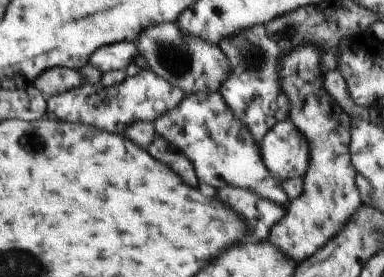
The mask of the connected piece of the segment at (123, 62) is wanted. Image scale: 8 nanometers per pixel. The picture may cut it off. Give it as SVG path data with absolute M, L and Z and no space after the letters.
M122 41L101 46L97 52L93 52L87 64L101 73L126 70L137 55L141 56L133 41Z

